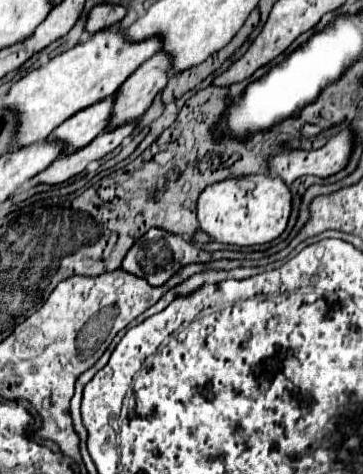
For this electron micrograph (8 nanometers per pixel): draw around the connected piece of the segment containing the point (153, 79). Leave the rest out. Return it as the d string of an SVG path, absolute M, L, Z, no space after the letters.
M154 54L128 76L128 80L116 92L112 116L108 118L106 126L108 132L128 124L130 120L138 120L150 108L154 96L162 92L168 82L168 66L170 62L166 54Z

